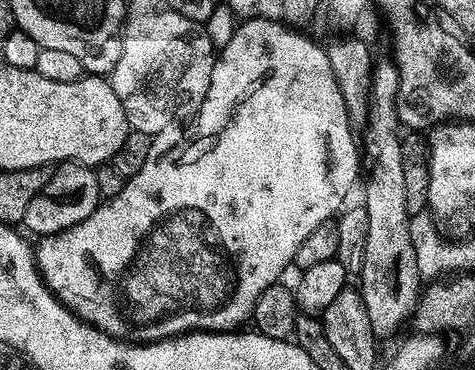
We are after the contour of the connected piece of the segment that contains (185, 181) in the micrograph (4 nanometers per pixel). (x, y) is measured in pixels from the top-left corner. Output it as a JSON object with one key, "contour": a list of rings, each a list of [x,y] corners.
{"contour":[[[248,18],[237,23],[234,38],[219,49],[216,65],[210,74],[210,90],[206,90],[206,98],[196,115],[183,126],[167,128],[152,137],[146,166],[142,166],[138,174],[125,179],[122,194],[101,202],[94,214],[78,222],[78,226],[67,228],[56,236],[43,237],[35,245],[37,267],[48,288],[75,316],[118,340],[151,342],[185,332],[230,332],[239,329],[243,325],[240,323],[251,317],[262,290],[277,283],[280,275],[293,267],[292,259],[300,243],[313,230],[318,230],[318,226],[329,223],[345,207],[348,191],[355,184],[357,187],[362,172],[362,156],[358,151],[357,137],[356,140],[352,137],[353,121],[346,110],[342,90],[338,90],[338,78],[334,78],[334,70],[330,70],[327,51],[321,45],[319,48],[310,37],[303,36],[300,33],[303,31],[279,19],[260,19]]]}

